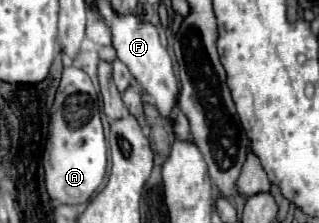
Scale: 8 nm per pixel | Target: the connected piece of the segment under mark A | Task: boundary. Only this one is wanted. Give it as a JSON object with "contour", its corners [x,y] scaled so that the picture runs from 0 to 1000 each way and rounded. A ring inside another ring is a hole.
{"contour":[[[204,296],[172,422],[154,556],[154,717],[141,744],[141,843],[166,897],[191,915],[266,915],[285,870],[317,834],[335,780],[335,646],[310,520],[304,404],[266,314]]]}

